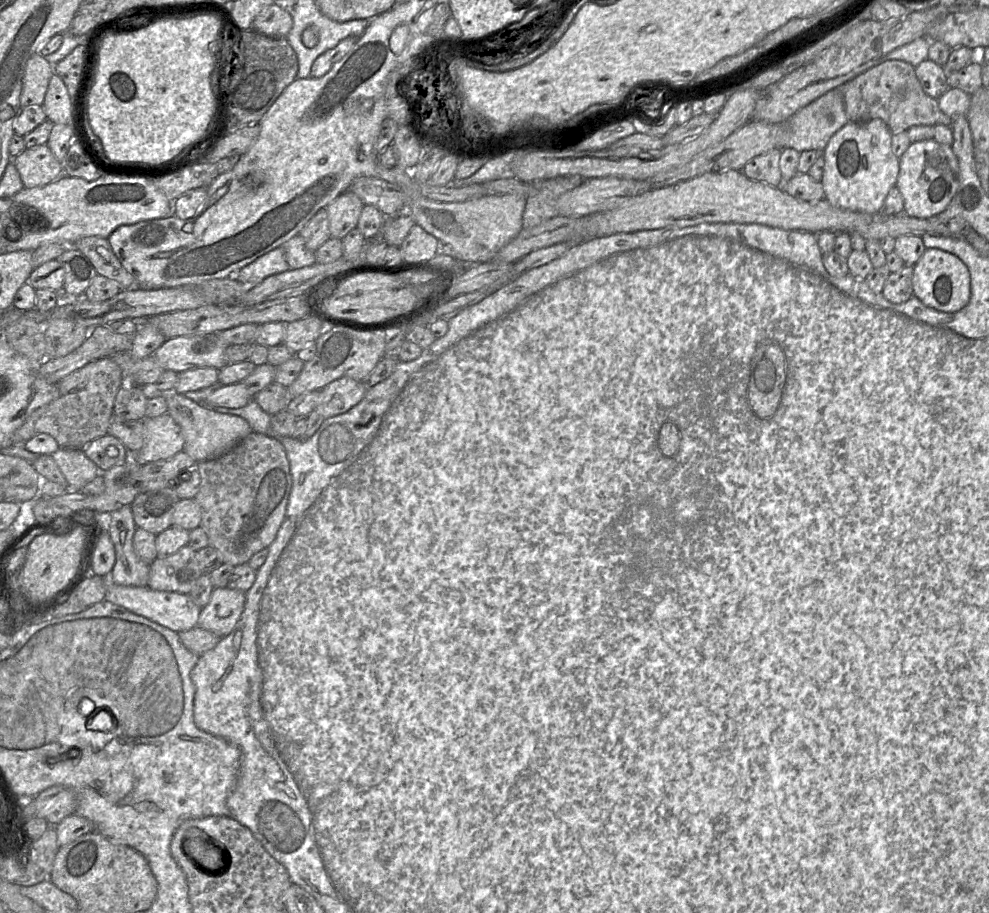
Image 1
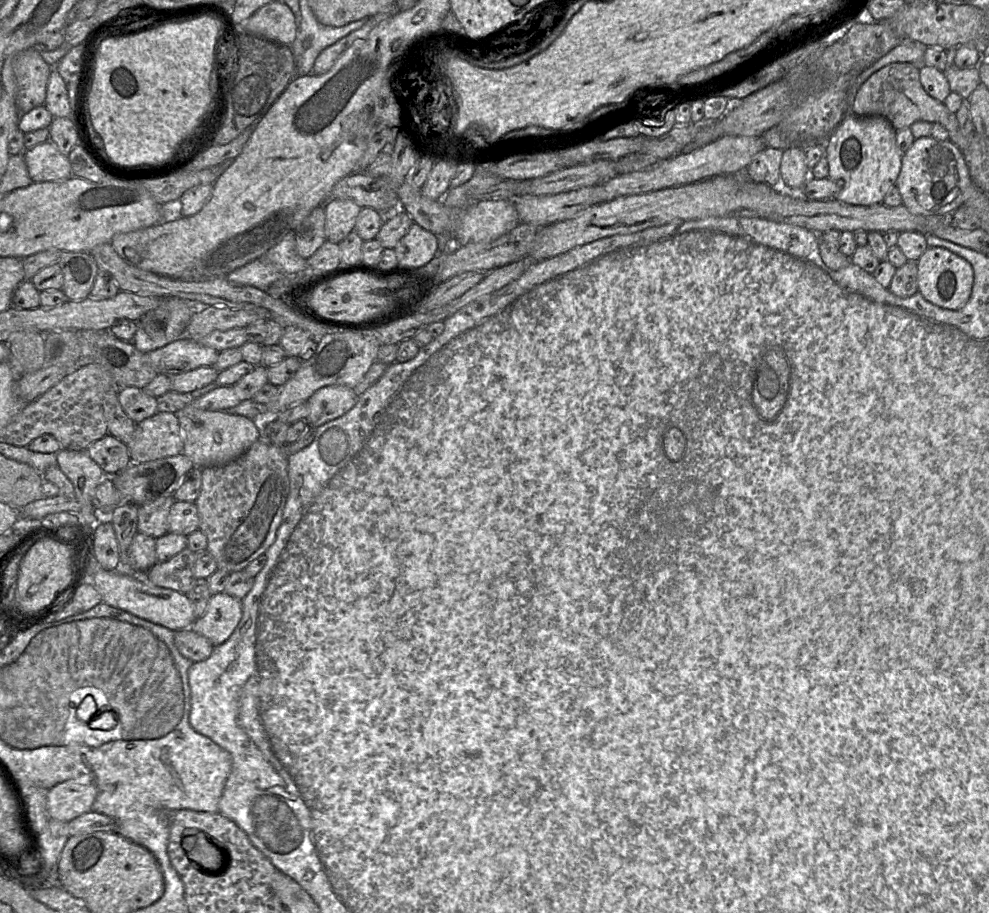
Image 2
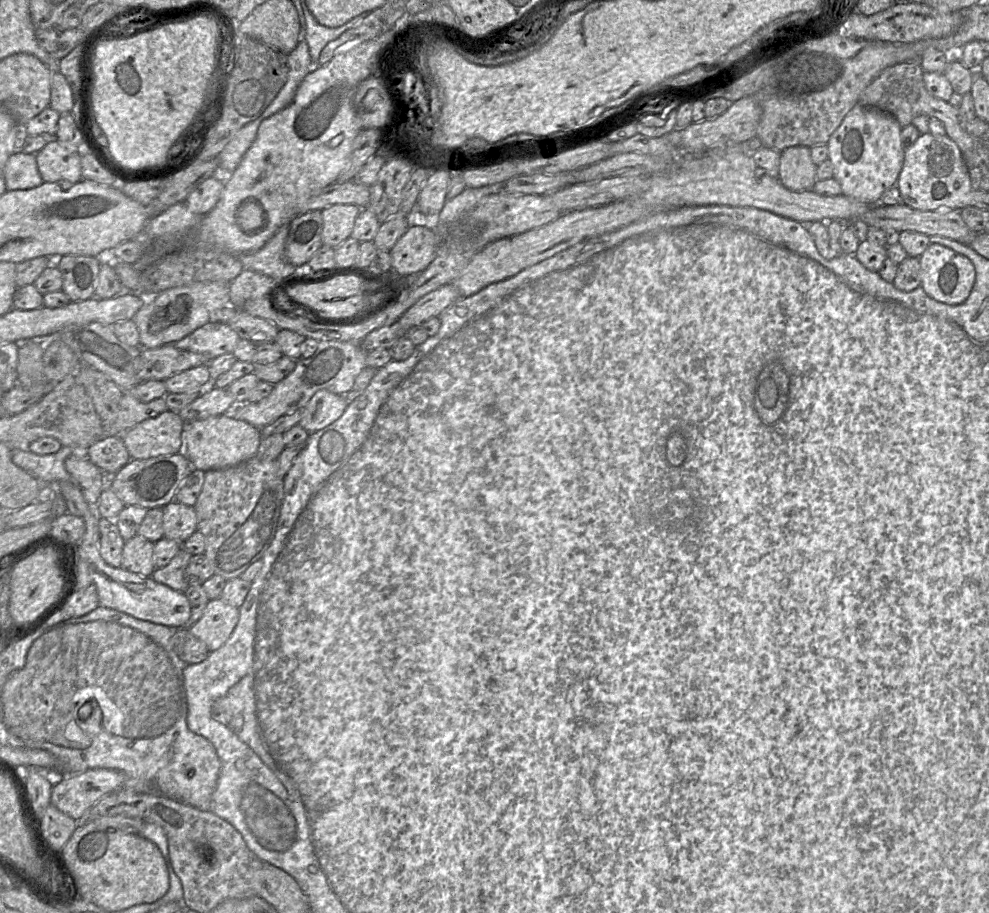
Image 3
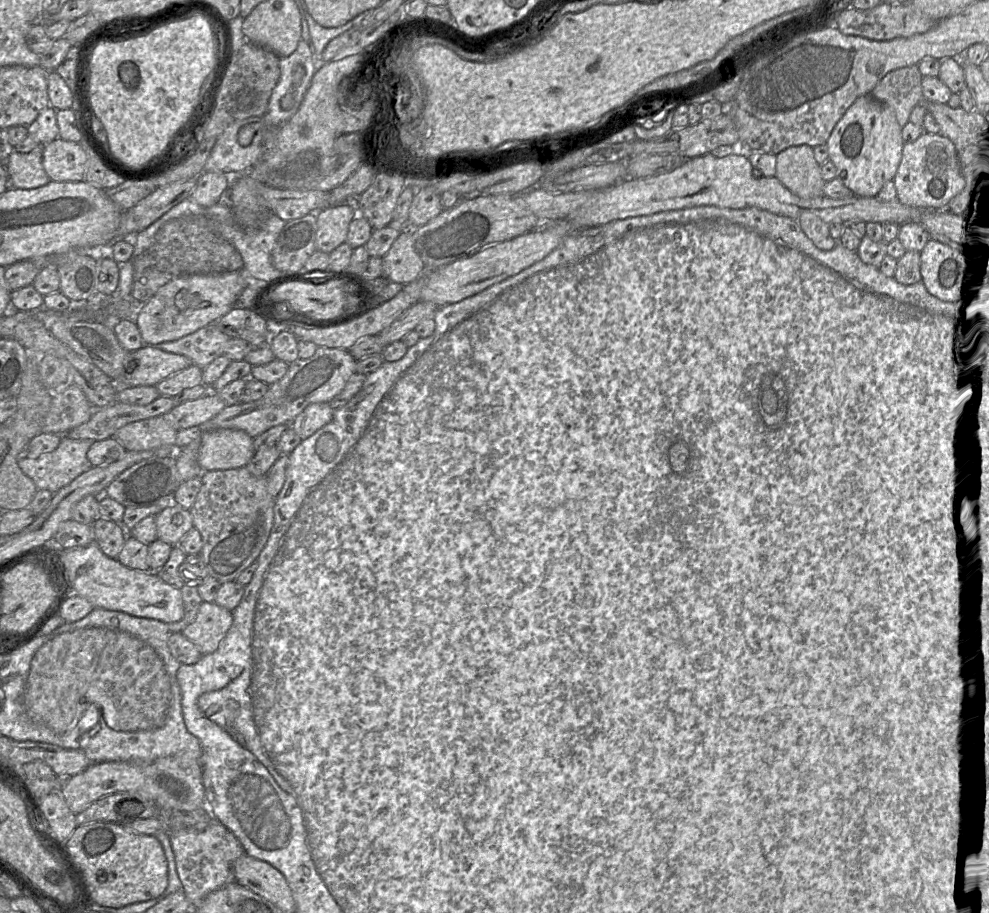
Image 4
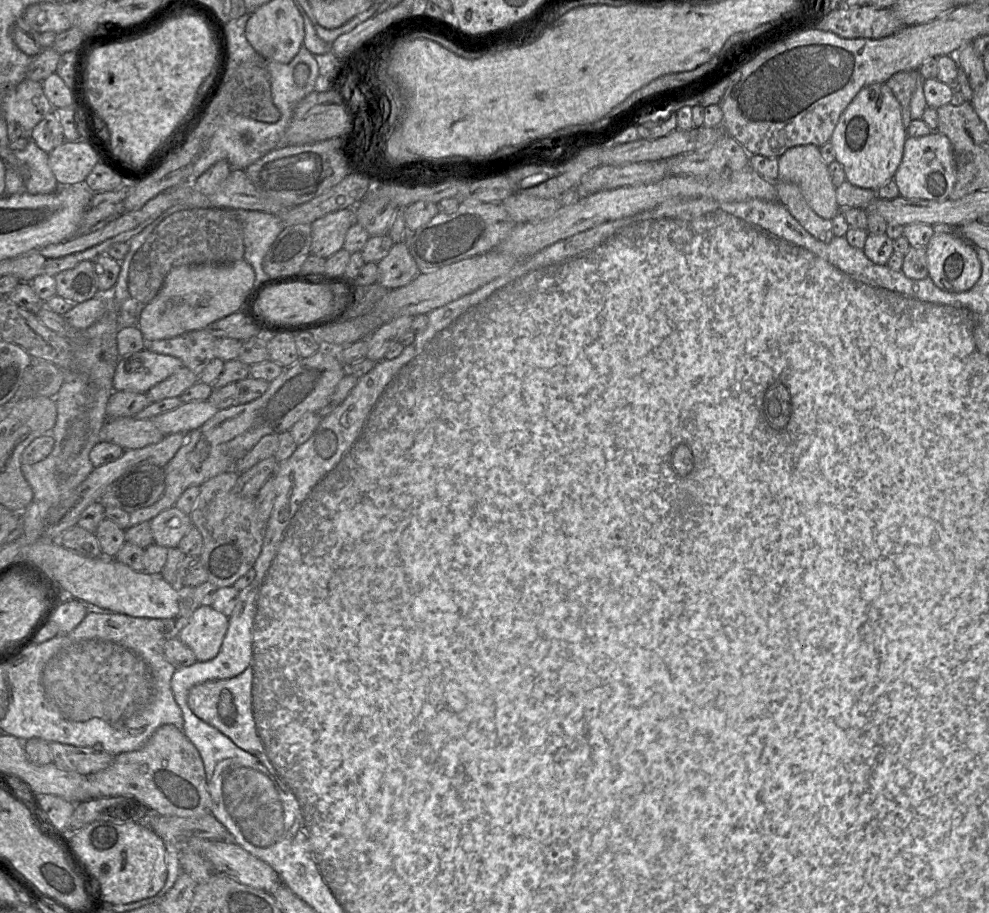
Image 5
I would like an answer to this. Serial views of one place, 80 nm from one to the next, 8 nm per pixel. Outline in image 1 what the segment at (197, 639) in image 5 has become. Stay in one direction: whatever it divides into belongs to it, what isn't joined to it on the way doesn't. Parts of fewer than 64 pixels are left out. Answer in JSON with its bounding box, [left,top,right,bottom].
[197,587,246,638]

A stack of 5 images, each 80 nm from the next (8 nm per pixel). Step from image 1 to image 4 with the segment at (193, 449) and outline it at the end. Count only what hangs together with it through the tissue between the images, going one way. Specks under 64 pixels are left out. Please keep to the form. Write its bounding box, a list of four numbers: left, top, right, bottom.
[198,429,255,471]

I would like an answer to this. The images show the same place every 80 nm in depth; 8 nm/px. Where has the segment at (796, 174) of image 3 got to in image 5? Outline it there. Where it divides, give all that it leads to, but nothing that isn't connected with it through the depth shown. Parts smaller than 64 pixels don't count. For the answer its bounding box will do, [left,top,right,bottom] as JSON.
[778,145,840,220]

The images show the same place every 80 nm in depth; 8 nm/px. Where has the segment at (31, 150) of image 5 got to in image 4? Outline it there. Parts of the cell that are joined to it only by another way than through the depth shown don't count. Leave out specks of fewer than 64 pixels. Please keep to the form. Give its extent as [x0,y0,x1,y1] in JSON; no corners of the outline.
[6,147,51,190]

